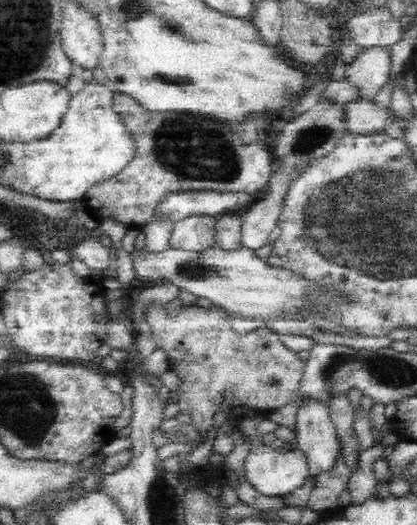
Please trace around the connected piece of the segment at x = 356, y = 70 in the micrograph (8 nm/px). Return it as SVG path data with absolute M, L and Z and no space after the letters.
M381 47L367 48L365 53L359 53L351 63L345 63L344 82L352 91L351 101L374 103L377 93L383 89L389 65L389 53Z

